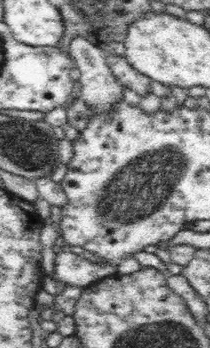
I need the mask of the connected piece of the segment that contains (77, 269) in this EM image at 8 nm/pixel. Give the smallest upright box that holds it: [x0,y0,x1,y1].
[52,251,120,289]

